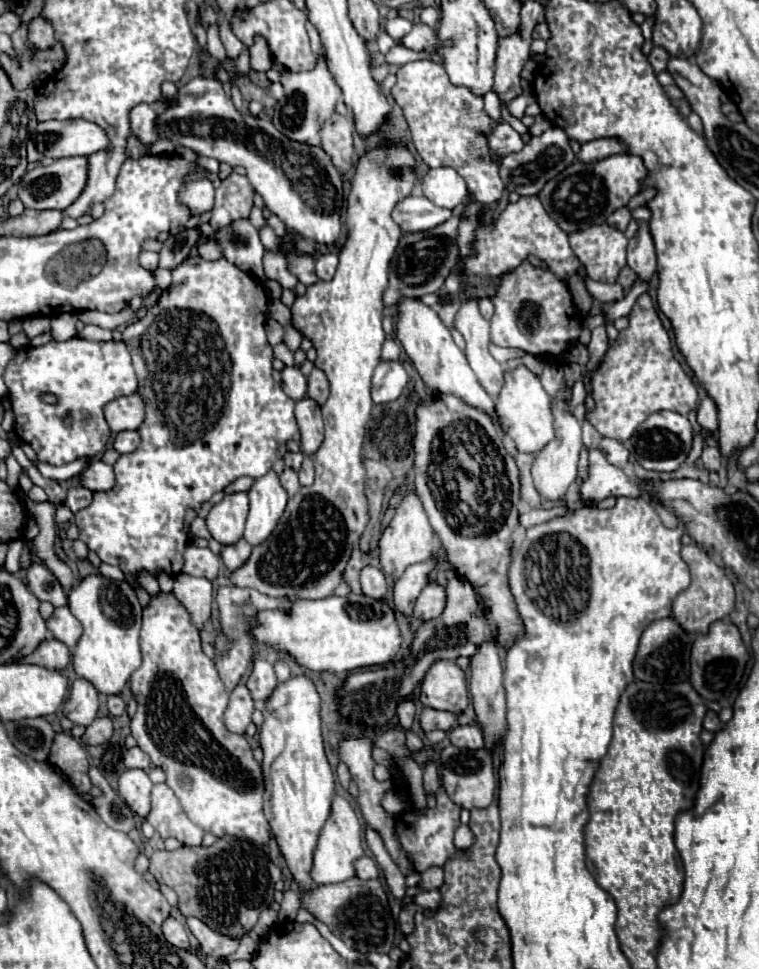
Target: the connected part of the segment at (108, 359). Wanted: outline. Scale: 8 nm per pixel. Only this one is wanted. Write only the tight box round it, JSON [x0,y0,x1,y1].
[4,338,136,466]

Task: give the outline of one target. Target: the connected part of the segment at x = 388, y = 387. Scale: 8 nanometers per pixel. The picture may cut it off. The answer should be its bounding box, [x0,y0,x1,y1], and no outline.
[372,360,408,404]

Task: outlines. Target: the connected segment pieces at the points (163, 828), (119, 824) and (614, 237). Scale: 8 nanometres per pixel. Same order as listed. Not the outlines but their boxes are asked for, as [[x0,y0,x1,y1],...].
[[146,784,204,846],[88,766,136,832],[570,224,628,282]]

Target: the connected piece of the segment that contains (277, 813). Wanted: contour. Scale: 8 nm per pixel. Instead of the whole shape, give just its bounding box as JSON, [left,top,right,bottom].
[260,676,334,890]

